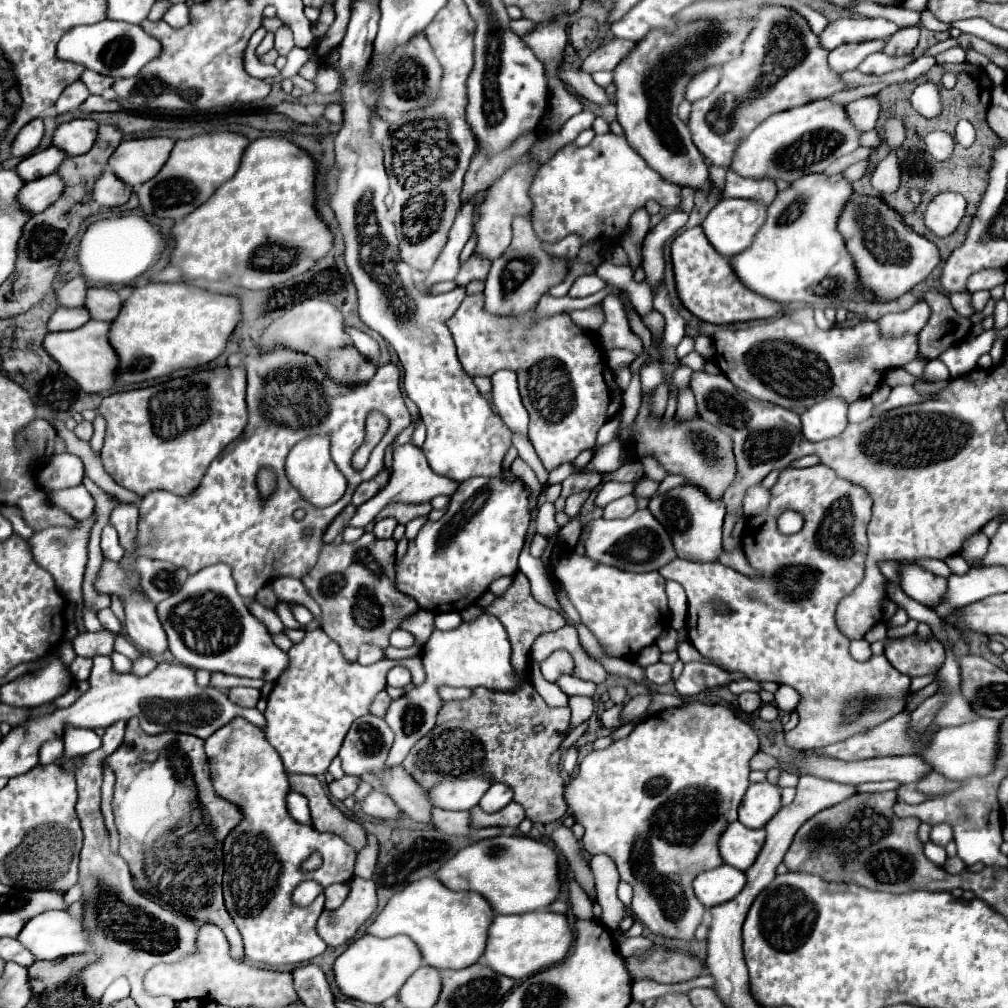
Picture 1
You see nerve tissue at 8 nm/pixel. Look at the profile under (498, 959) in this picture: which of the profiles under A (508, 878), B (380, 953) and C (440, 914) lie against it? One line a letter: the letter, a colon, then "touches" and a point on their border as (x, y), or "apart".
A: touches (522, 913)
B: apart
C: touches (486, 939)

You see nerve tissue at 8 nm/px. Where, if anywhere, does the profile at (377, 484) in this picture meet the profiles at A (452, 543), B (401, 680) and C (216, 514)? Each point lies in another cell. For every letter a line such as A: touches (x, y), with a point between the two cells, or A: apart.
A: apart
B: apart
C: touches (362, 482)

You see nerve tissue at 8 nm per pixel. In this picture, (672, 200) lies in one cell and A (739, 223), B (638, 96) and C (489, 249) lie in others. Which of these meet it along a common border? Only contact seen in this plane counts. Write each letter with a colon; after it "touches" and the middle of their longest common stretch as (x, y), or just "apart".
A: apart
B: touches (649, 165)
C: touches (528, 191)

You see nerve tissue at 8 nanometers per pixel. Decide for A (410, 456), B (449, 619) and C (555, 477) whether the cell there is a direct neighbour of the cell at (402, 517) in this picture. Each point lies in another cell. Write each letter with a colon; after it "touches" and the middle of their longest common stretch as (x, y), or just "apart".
A: touches (402, 503)
B: apart
C: apart

